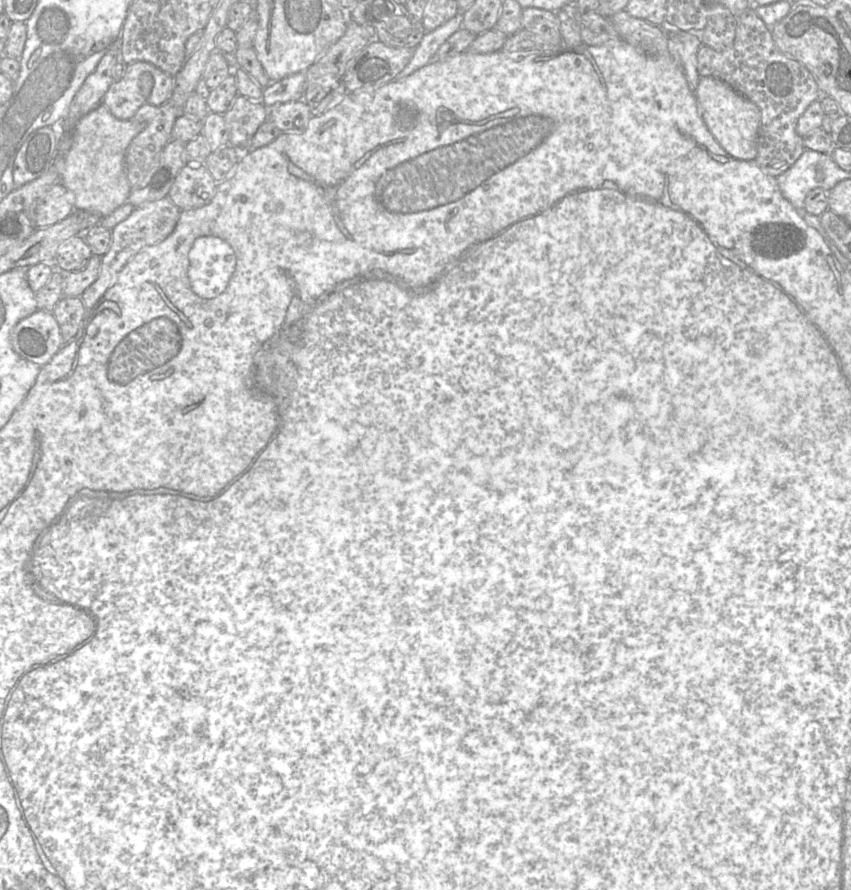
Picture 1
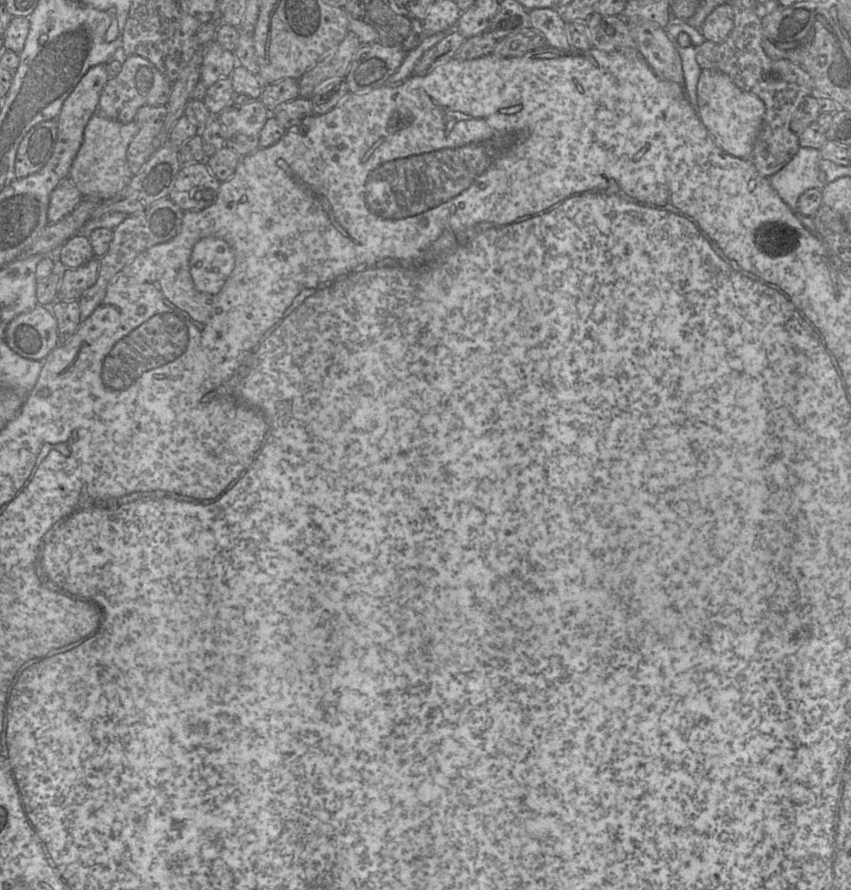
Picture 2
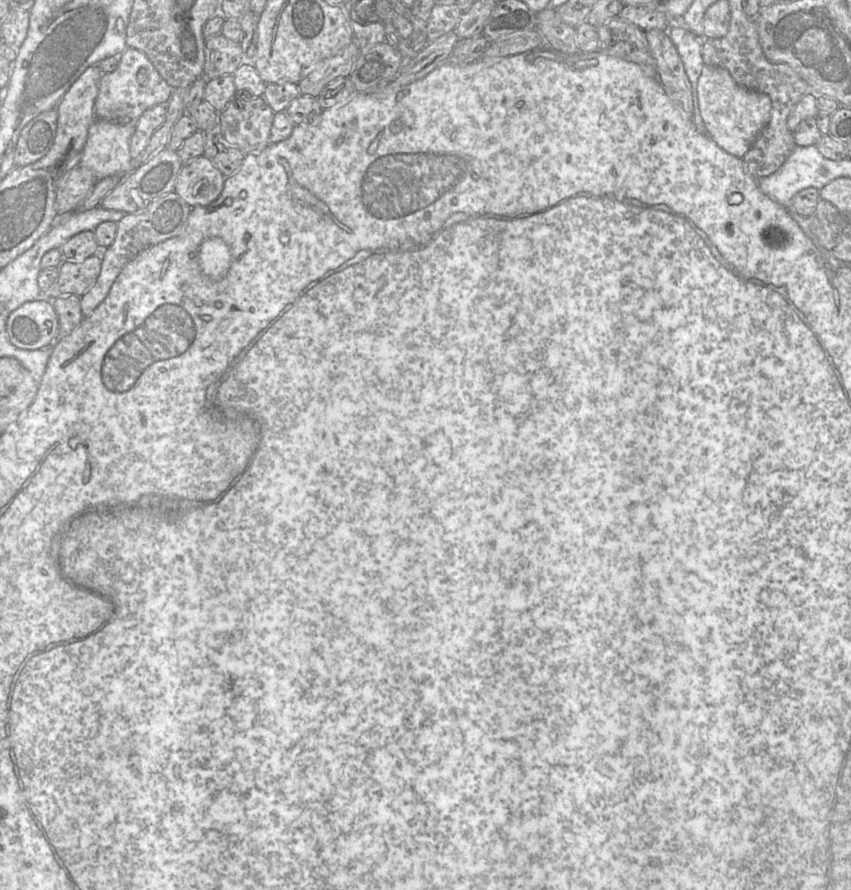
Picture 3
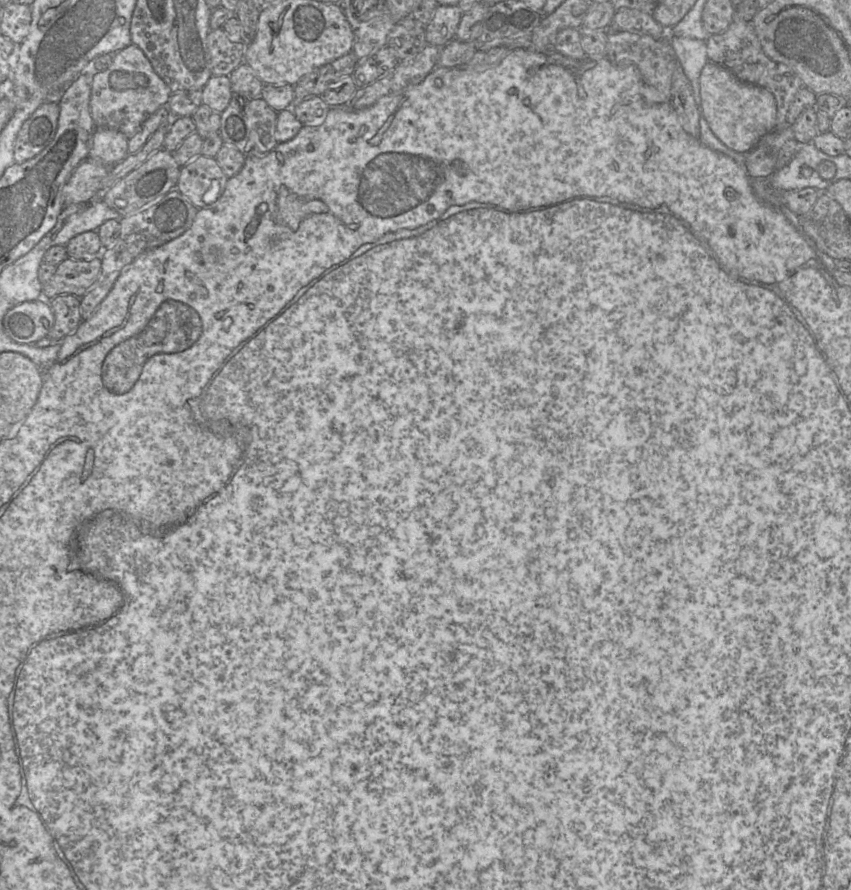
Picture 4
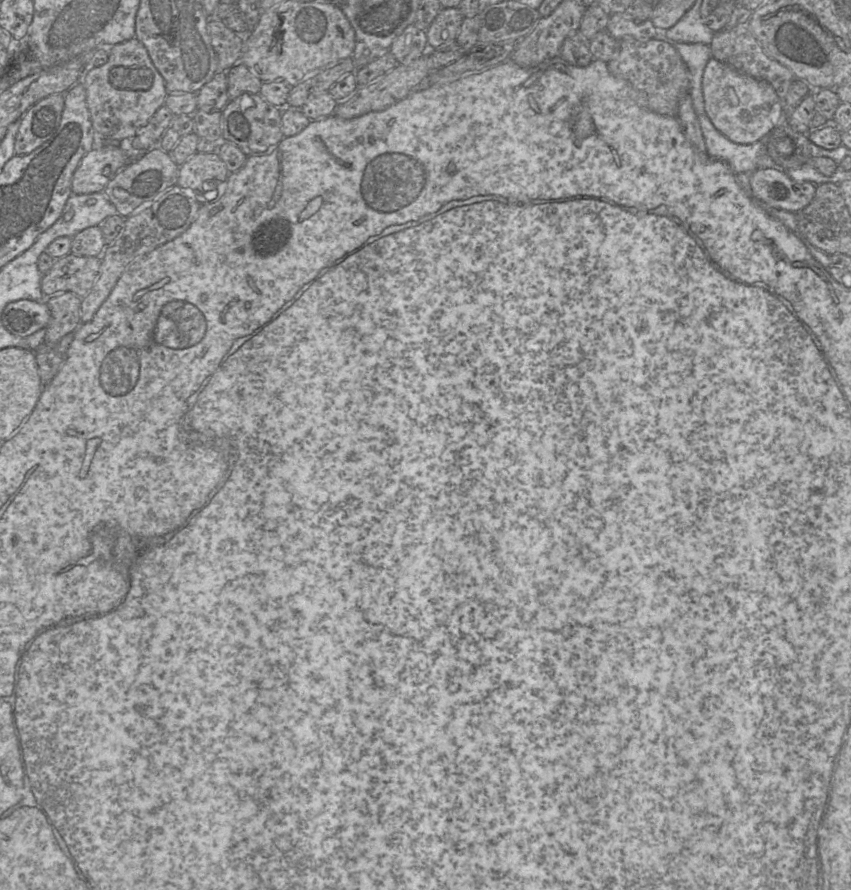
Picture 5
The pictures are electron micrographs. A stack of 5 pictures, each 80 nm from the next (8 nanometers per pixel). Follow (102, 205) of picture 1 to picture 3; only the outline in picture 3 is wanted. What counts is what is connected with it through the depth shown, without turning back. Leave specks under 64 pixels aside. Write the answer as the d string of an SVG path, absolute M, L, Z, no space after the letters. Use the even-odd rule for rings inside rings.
M95 119L88 130L80 166L91 170L97 181L113 176L127 176L133 169L130 141L136 126L119 125Z

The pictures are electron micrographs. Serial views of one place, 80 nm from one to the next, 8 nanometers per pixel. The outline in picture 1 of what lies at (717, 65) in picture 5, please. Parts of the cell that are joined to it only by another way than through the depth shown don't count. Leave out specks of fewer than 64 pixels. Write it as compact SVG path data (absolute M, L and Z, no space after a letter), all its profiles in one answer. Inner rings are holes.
M710 76L700 77L694 93L702 119L717 143L735 159L754 161L761 119L757 105L725 82Z

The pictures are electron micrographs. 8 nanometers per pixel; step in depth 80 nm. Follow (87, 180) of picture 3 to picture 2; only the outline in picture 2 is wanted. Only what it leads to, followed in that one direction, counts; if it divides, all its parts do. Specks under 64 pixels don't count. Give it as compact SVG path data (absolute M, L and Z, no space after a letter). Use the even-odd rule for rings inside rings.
M69 176L63 179L50 194L47 219L49 223L61 220L74 210L83 196Z

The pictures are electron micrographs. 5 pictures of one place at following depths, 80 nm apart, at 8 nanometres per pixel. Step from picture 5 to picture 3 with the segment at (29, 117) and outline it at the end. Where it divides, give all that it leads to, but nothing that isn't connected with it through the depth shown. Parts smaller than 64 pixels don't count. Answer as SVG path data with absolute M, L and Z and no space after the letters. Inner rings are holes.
M57 109L45 111L21 131L14 152L16 167L24 167L44 157L54 144L58 123Z

